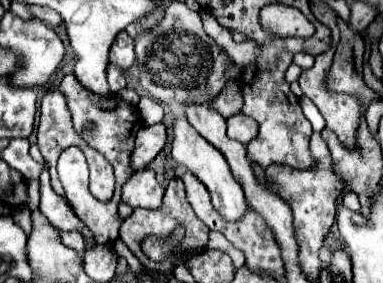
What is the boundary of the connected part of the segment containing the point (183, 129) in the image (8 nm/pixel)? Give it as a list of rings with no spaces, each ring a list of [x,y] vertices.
[[[179,115],[175,117],[173,121],[173,143],[171,143],[171,153],[173,153],[173,159],[181,165],[185,165],[211,193],[211,201],[213,201],[213,207],[229,221],[235,221],[235,219],[241,219],[245,207],[247,207],[247,201],[245,201],[245,195],[243,195],[243,189],[241,185],[233,179],[231,171],[229,171],[229,165],[225,163],[225,157],[213,147],[209,145],[205,139],[201,139],[201,135],[197,135],[197,131],[193,131],[193,127],[189,127],[189,121],[185,119],[185,115]]]

